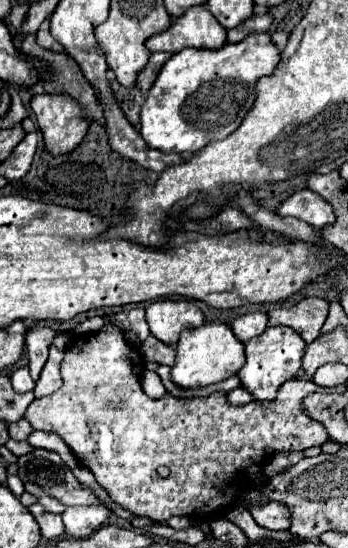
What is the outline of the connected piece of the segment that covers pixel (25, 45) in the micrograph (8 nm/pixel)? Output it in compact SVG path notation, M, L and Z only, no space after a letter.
M30 34L22 40L22 52L48 62L48 66L52 70L52 76L48 80L44 80L44 90L46 92L68 94L72 100L78 100L78 104L84 112L82 114L84 120L100 122L102 126L106 124L102 104L96 96L96 90L86 82L80 66L76 64L76 60L72 56L68 56L66 52L52 52L52 50L46 50L46 48L38 46L36 34Z

